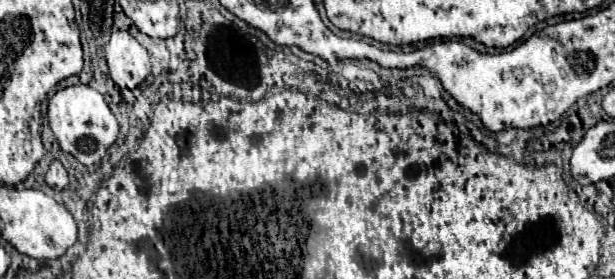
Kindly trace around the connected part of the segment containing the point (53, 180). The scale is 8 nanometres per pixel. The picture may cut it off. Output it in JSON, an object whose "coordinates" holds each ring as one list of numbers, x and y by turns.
{"coordinates":[[59,160,51,162,51,166,49,166,49,170,47,170,45,180,47,180,47,186,49,186,49,188,53,188,53,190,63,190,63,188,67,188,67,184,69,184,67,170,63,168,63,164,61,164]]}

